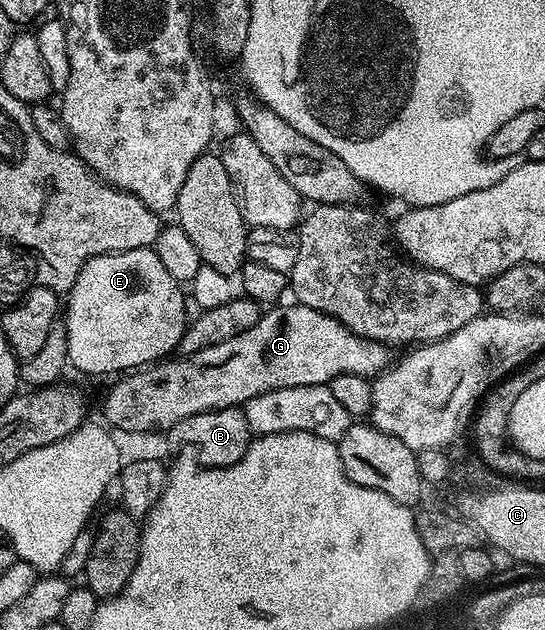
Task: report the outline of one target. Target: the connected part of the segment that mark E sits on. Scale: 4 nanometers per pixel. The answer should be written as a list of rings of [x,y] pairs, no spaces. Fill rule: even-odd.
[[[140,247],[130,251],[120,251],[114,255],[100,255],[94,259],[87,260],[79,273],[79,277],[75,277],[75,285],[67,292],[67,299],[69,299],[69,304],[66,307],[64,304],[63,322],[67,329],[67,353],[69,354],[72,370],[82,371],[85,375],[114,374],[113,376],[116,376],[118,373],[132,372],[134,369],[148,368],[150,365],[172,356],[180,348],[181,338],[187,326],[187,318],[185,319],[185,299],[187,303],[187,295],[171,277],[171,273],[167,273],[167,269],[163,269],[163,261],[159,261],[156,250]]]

